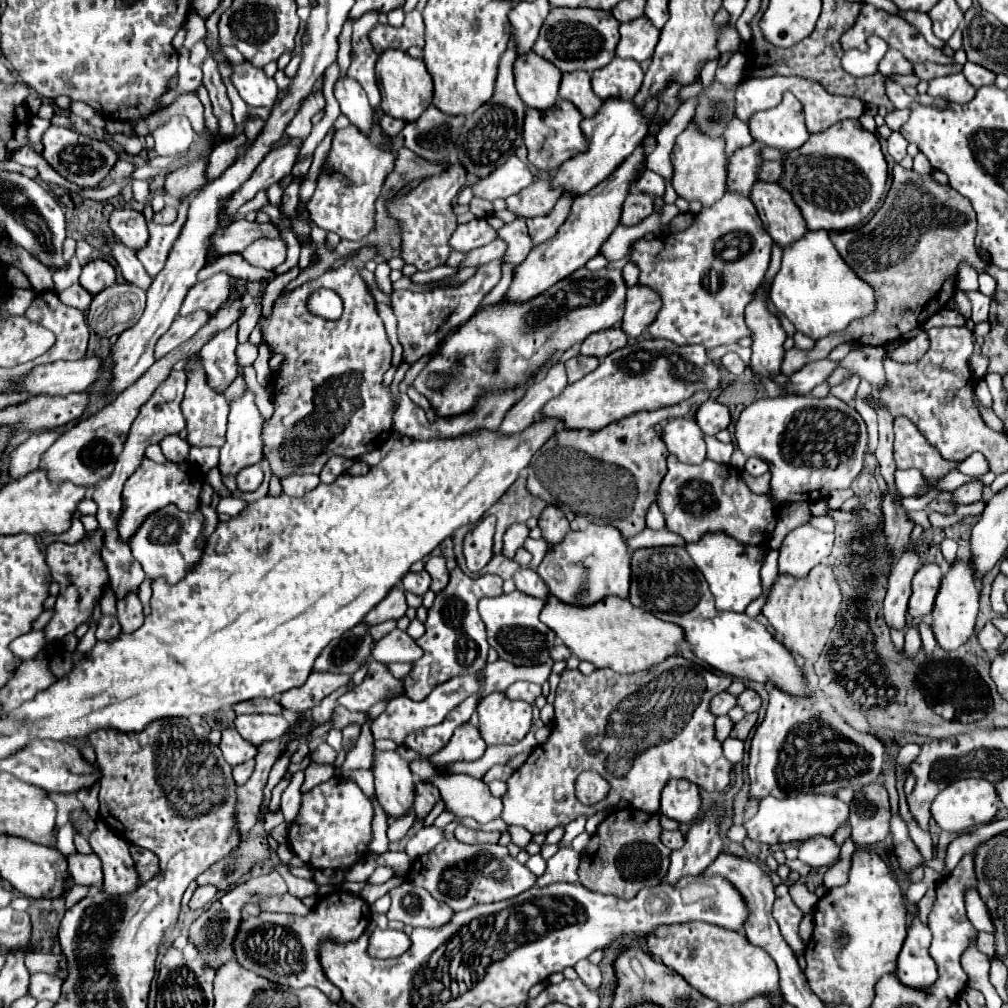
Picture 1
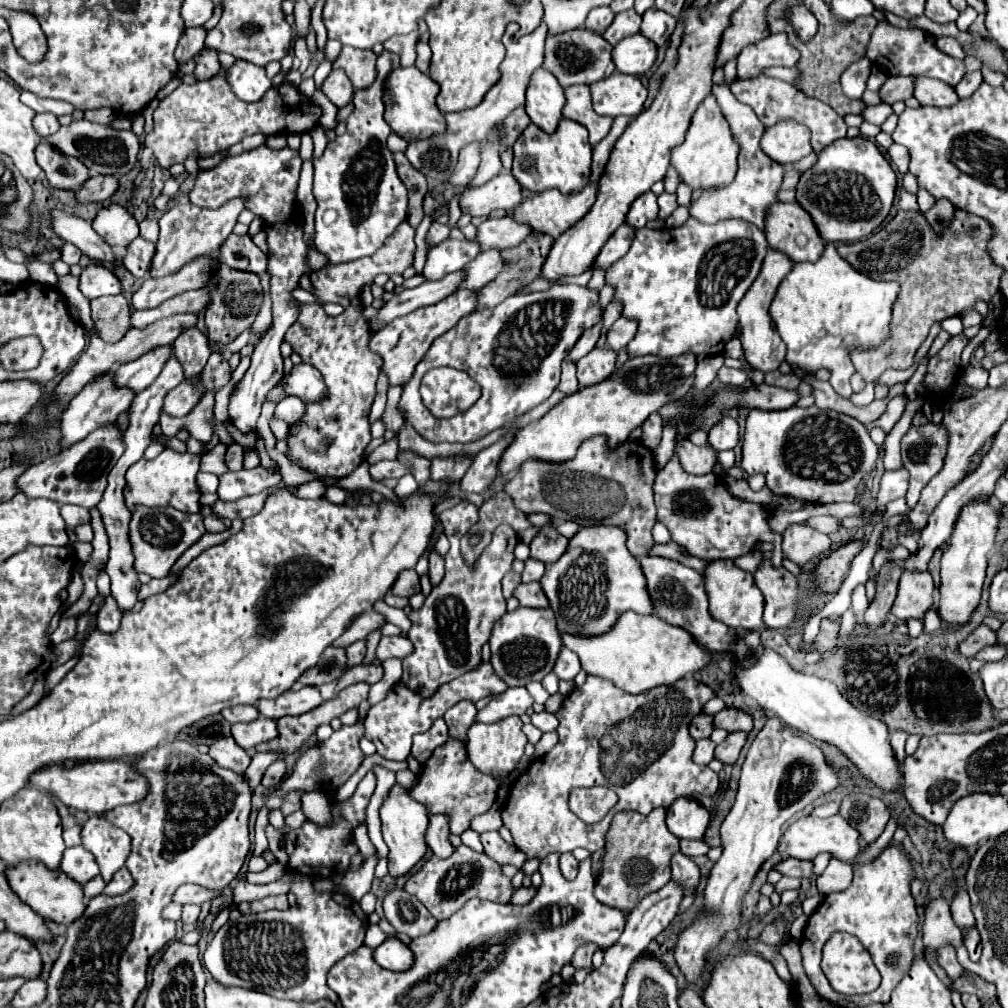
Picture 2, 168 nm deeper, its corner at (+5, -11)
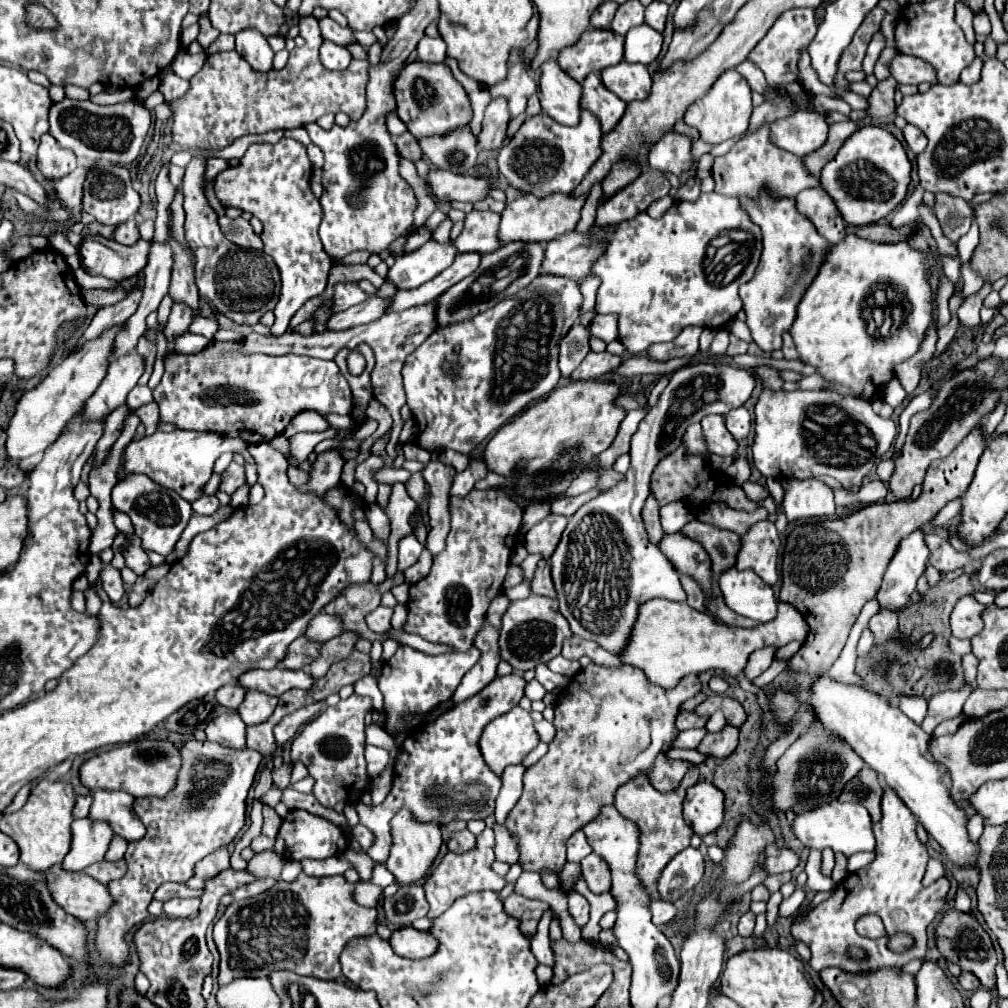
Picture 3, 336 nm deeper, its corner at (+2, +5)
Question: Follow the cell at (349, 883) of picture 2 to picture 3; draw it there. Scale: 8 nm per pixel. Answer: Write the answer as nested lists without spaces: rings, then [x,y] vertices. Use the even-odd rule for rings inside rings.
[[[520,672],[494,678],[482,692],[472,696],[472,700],[444,712],[436,724],[428,724],[428,728],[420,728],[420,732],[412,730],[412,736],[404,740],[404,748],[398,750],[392,790],[386,800],[378,806],[366,806],[360,800],[354,802],[360,824],[374,834],[374,844],[366,850],[372,860],[386,862],[392,844],[388,822],[400,808],[408,808],[420,822],[434,820],[442,826],[452,820],[486,820],[494,814],[494,800],[502,782],[484,764],[478,750],[478,738],[490,720],[510,712],[522,700],[524,690],[526,680]]]

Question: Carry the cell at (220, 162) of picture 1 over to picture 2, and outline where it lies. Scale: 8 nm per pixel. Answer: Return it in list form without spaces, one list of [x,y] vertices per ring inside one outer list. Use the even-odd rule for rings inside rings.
[[[137,238],[137,240],[133,240],[133,244],[129,244],[129,248],[123,256],[123,266],[135,278],[145,278],[149,274],[153,252],[155,252],[155,244],[147,242],[143,238]]]

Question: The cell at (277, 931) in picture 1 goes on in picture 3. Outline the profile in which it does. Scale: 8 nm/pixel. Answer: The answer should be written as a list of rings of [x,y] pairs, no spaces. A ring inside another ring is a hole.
[[[300,874],[290,884],[278,880],[276,888],[268,892],[232,902],[212,930],[220,952],[218,984],[228,984],[240,976],[270,976],[278,970],[318,980],[338,980],[342,976],[338,956],[346,942],[376,932],[376,908],[356,904],[354,888],[356,884],[344,876],[314,878]]]

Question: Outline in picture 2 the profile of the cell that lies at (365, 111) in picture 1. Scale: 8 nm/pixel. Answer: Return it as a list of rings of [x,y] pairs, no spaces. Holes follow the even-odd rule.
[[[331,70],[325,82],[321,84],[321,92],[337,106],[343,108],[353,98],[353,84],[349,84],[349,78],[341,70]]]

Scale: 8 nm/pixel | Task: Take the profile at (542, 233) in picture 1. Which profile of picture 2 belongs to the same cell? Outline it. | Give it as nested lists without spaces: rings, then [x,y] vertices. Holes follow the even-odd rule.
[[[541,236],[541,238],[525,238],[517,248],[509,248],[505,252],[501,252],[503,260],[505,260],[505,268],[503,272],[499,272],[489,284],[485,284],[483,288],[475,290],[475,296],[477,296],[477,308],[475,310],[485,310],[485,308],[495,308],[497,304],[501,304],[505,298],[521,292],[527,284],[531,284],[535,278],[541,276],[541,268],[543,268],[543,262],[549,254],[553,246],[553,240],[549,236]]]

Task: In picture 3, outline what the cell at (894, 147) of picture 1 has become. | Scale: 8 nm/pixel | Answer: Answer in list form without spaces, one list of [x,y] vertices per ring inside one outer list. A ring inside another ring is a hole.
[[[906,124],[902,132],[904,132],[904,140],[906,140],[906,144],[910,146],[912,152],[918,154],[918,152],[922,152],[926,148],[926,136],[920,132],[920,128]]]

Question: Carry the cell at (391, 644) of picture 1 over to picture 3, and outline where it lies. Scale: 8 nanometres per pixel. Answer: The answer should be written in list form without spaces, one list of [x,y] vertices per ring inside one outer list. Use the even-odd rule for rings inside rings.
[[[378,606],[374,612],[370,612],[366,616],[366,624],[372,632],[382,632],[386,634],[392,626],[390,626],[390,618],[392,618],[392,610],[390,608],[384,608],[384,606]]]

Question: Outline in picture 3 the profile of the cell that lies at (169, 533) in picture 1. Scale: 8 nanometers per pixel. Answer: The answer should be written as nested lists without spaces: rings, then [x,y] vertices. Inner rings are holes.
[[[128,474],[124,480],[120,480],[112,488],[112,504],[114,508],[130,516],[132,526],[142,540],[142,548],[154,550],[162,556],[168,556],[174,550],[174,544],[178,542],[182,530],[186,528],[192,512],[190,502],[176,496],[176,492],[168,488],[160,488],[158,484],[152,484],[152,480],[148,480],[148,476],[144,474]]]

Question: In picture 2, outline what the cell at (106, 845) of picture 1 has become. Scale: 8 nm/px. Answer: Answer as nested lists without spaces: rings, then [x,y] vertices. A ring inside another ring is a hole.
[[[105,814],[89,816],[81,832],[81,842],[97,858],[105,882],[125,864],[131,850],[129,834],[121,828],[113,828],[113,824],[105,820]]]

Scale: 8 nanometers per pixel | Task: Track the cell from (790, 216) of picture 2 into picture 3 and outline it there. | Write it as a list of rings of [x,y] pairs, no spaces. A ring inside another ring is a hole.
[[[808,188],[796,196],[796,208],[802,216],[806,216],[820,236],[824,236],[830,244],[838,244],[844,240],[846,224],[836,212],[836,206],[832,204],[832,198],[822,188]]]

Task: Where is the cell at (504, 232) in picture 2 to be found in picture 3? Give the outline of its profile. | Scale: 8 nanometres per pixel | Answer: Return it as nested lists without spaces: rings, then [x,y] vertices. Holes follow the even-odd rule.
[[[472,210],[464,220],[462,234],[454,240],[458,252],[492,252],[498,248],[500,214]]]

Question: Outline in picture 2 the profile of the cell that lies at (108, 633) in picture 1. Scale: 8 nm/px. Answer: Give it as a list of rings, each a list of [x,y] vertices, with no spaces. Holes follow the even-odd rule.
[[[107,596],[103,606],[101,606],[101,610],[97,612],[99,630],[103,630],[103,632],[117,632],[119,622],[121,622],[121,610],[117,608],[117,602],[111,596]]]

